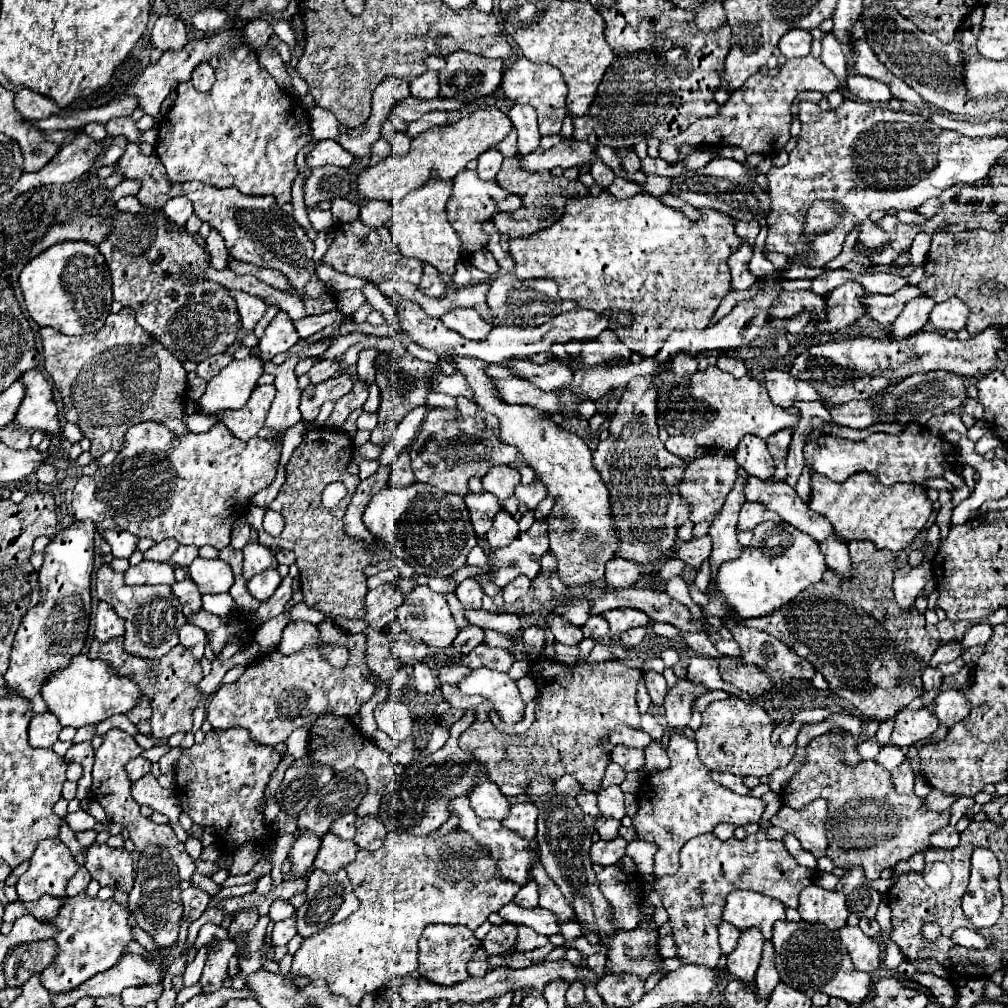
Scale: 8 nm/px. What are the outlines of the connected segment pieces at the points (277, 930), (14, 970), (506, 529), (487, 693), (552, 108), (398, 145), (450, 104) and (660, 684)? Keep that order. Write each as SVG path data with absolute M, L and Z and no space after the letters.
M290 916L286 920L280 920L280 922L274 924L272 944L274 946L286 946L294 934L296 934L296 916Z
M56 940L22 944L10 952L4 962L4 976L8 986L22 986L32 974L40 974L58 956Z
M500 510L486 536L488 536L488 542L492 548L502 548L502 546L510 544L518 534L520 534L520 530L518 530L518 522L514 520L514 516L508 514L506 510Z
M490 668L472 670L468 676L460 680L458 688L462 694L478 694L490 700L500 720L506 724L518 722L524 714L524 702L520 700L520 692L514 680L510 680L508 674L502 674L498 670Z
M518 58L510 68L506 68L502 78L502 90L508 98L512 98L518 104L530 104L538 114L538 128L540 134L558 134L566 110L566 82L562 80L562 74L558 68L550 64L534 64L526 58Z
M384 120L382 122L382 128L380 128L380 134L382 138L386 138L394 150L394 154L406 154L408 148L410 148L410 138L402 132L398 132L390 120Z
M408 96L406 100L398 100L392 108L392 112L402 118L404 122L414 122L422 118L426 112L432 110L460 110L462 104L458 100L442 100L442 98L432 98L432 100L418 100Z
M648 670L644 672L644 684L648 688L648 694L652 698L654 704L662 704L664 702L664 696L668 692L668 686L666 686L666 680L660 672L654 672L654 670Z

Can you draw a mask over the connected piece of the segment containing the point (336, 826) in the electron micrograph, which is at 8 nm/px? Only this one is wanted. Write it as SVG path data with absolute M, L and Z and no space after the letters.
M354 812L344 814L344 816L340 816L338 820L334 820L330 832L334 832L336 836L340 836L342 840L350 840L350 838L354 838L354 834L356 834L354 820L356 820L356 814L354 814Z

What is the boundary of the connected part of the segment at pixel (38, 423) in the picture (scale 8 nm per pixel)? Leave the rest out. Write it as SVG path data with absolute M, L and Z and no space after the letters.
M28 370L22 374L22 382L26 384L26 396L16 414L16 424L20 428L34 428L44 430L46 434L58 434L60 418L48 380L42 376L40 370Z

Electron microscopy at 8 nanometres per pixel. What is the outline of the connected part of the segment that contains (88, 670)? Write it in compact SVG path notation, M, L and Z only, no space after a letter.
M76 654L66 668L52 672L42 682L42 698L62 726L80 728L84 724L102 722L114 714L126 714L138 702L140 688L126 676L114 674L102 660L90 660L84 654Z

